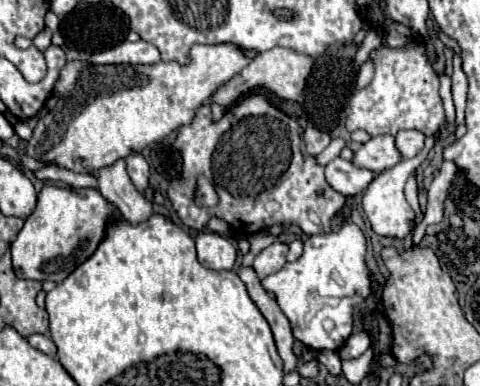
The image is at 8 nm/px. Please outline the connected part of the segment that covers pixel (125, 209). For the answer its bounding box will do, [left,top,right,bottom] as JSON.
[90,160,152,224]

